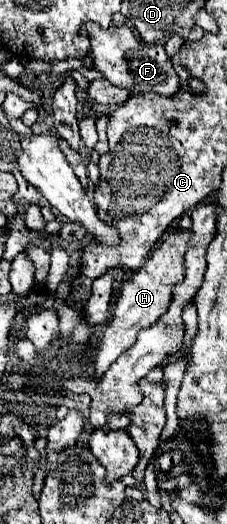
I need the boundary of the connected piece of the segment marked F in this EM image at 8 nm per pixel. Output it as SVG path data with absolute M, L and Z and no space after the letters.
M86 24L86 30L90 34L90 54L94 58L94 68L110 80L114 86L124 86L138 92L156 92L162 96L172 96L182 88L176 68L172 66L172 60L168 58L164 46L144 46L126 24L110 26L108 30L98 28L98 24Z

